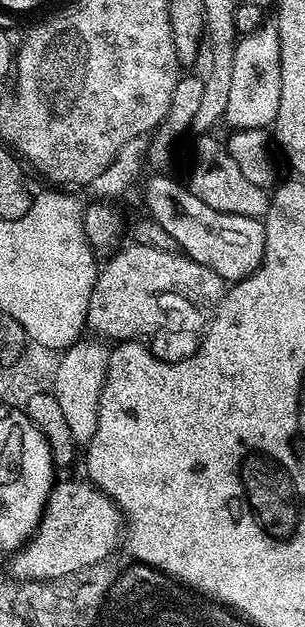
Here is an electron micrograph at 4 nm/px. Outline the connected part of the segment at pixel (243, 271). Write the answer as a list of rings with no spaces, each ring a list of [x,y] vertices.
[[[153,176],[145,184],[145,204],[149,207],[148,215],[171,238],[175,238],[178,249],[184,255],[207,266],[219,274],[226,282],[245,280],[256,268],[261,267],[265,253],[265,226],[258,217],[223,214],[207,206],[200,198],[195,198],[193,191],[184,183],[172,180],[169,176]]]

